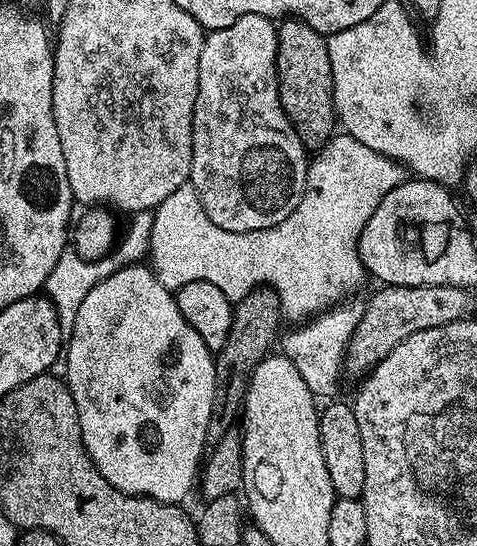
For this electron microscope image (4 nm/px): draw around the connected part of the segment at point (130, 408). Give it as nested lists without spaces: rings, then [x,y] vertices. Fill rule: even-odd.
[[[133,263],[121,268],[109,277],[103,278],[93,290],[88,291],[83,304],[79,306],[74,329],[71,330],[63,355],[67,364],[67,374],[63,379],[69,385],[71,398],[75,398],[75,410],[79,414],[79,430],[83,438],[83,446],[93,460],[94,466],[99,470],[99,474],[103,474],[103,478],[107,478],[107,482],[111,482],[115,490],[124,492],[127,496],[149,496],[161,504],[181,504],[184,496],[192,488],[194,491],[195,481],[199,476],[199,465],[207,448],[205,439],[207,422],[211,422],[211,406],[215,402],[215,366],[213,365],[215,356],[209,351],[209,347],[205,345],[199,333],[187,322],[187,318],[183,318],[177,305],[176,295],[170,289],[164,288],[152,267],[144,263]]]

